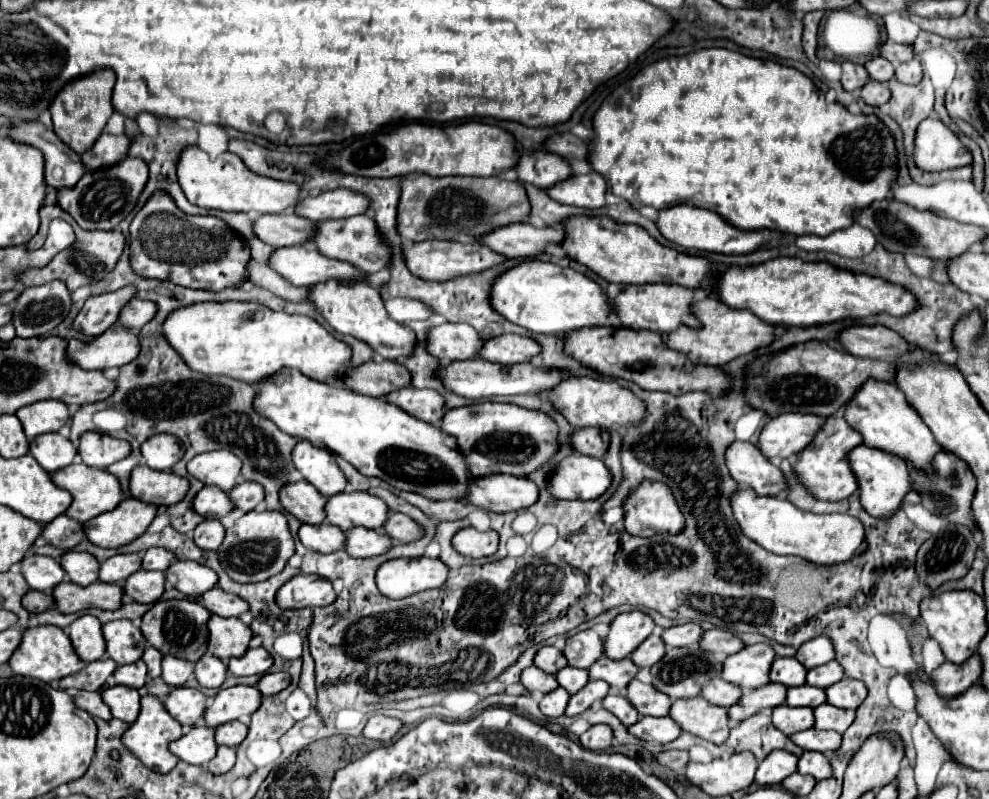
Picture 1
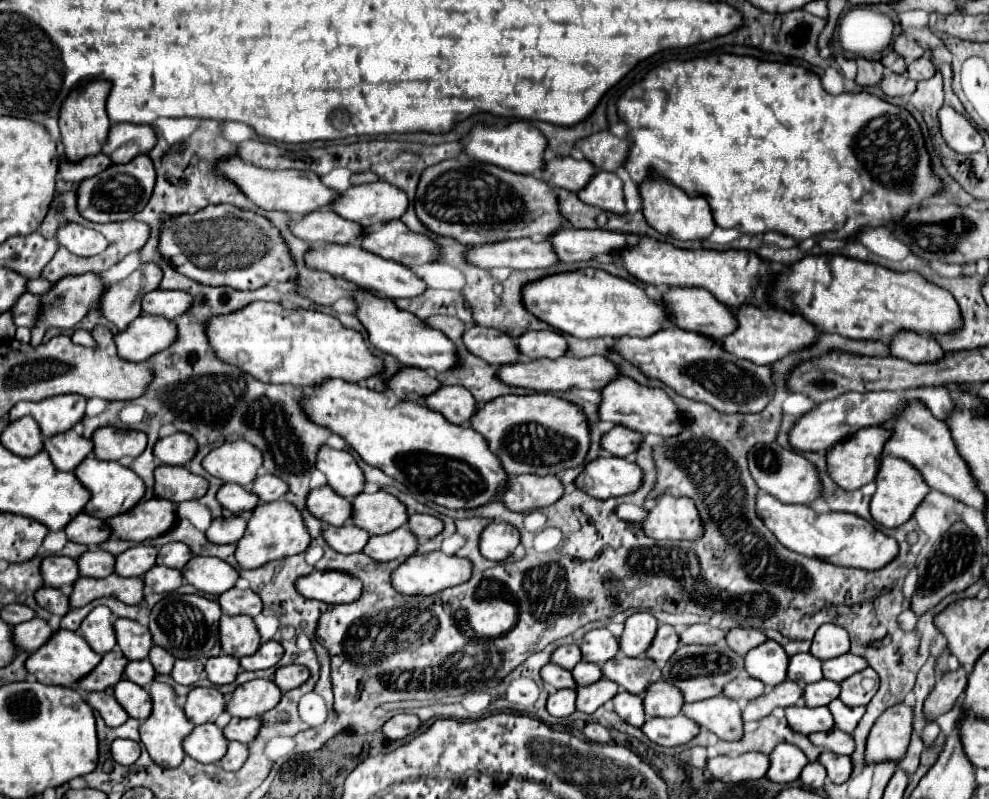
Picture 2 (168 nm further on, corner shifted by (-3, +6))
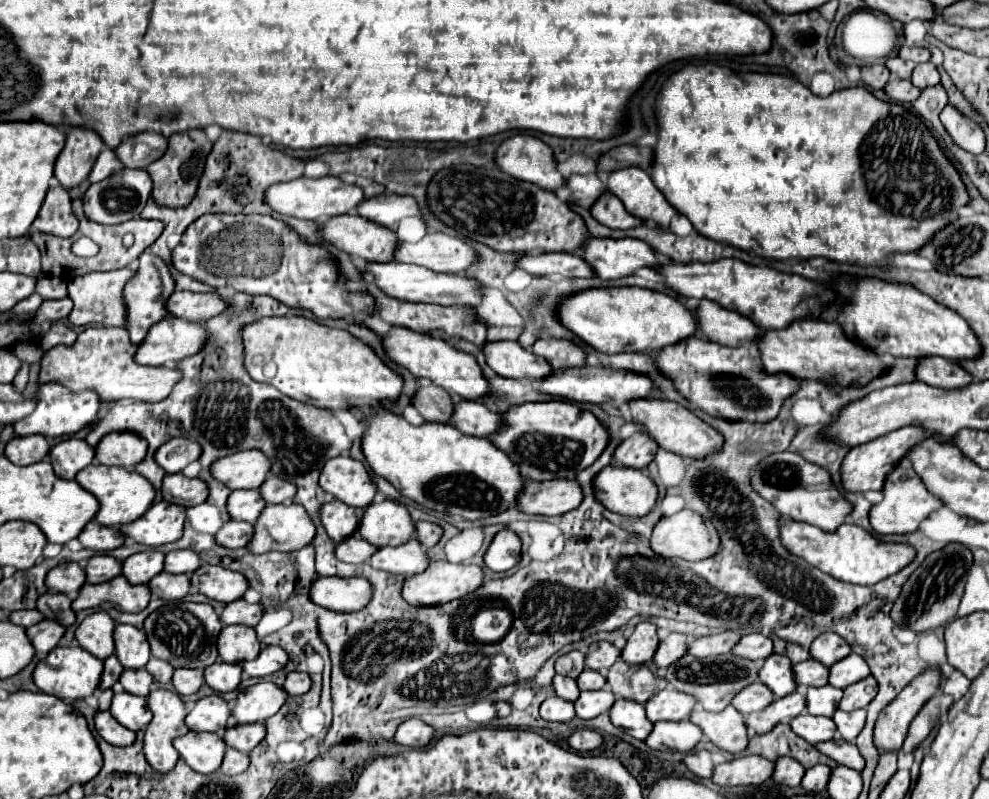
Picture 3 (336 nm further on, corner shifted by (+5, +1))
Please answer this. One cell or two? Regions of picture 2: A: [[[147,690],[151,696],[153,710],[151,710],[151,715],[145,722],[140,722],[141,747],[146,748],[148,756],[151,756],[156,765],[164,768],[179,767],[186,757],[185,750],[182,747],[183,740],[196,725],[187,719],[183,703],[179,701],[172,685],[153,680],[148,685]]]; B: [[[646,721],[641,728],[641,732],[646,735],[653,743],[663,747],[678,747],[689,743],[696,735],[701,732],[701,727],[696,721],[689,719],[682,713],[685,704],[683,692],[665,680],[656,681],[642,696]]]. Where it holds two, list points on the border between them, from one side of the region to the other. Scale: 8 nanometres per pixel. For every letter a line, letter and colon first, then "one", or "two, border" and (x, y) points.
A: one
B: two, border (681, 713), (679, 712), (670, 717), (657, 716), (646, 718)

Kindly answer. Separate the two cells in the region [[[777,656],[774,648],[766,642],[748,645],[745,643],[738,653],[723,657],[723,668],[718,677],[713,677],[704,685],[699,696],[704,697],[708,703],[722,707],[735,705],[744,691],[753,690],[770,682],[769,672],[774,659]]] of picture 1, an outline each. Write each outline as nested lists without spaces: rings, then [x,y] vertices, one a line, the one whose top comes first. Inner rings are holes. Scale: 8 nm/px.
[[[766,642],[748,645],[738,653],[723,657],[719,677],[743,691],[753,690],[770,682],[769,672],[777,656]]]
[[[718,676],[713,677],[707,685],[704,685],[699,696],[704,697],[712,705],[730,707],[740,700],[743,692],[737,685],[732,685],[732,683],[728,683],[728,681]]]

